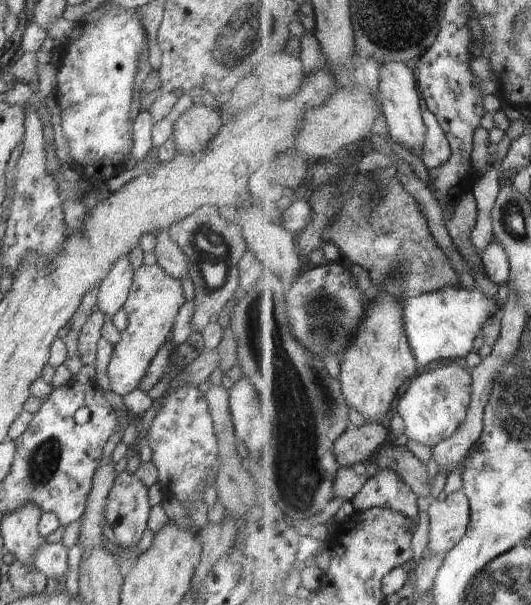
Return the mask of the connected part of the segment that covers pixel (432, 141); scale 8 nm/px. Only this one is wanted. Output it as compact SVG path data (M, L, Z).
M429 107L424 111L427 127L430 129L427 134L427 151L425 151L424 163L429 171L431 171L443 167L451 159L453 152L449 138L437 115Z

